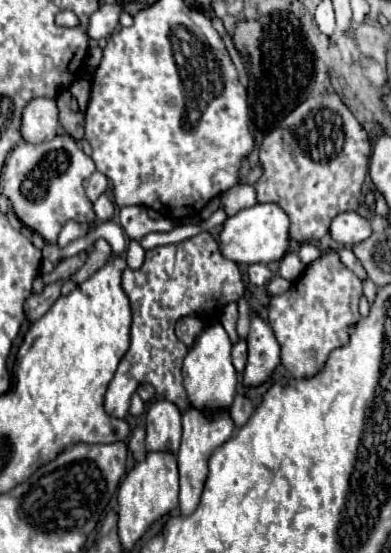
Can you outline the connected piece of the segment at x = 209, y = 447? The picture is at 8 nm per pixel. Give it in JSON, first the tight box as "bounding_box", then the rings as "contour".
{"bounding_box":[177,408,233,516],"contour":[[[189,408],[183,414],[183,438],[181,438],[181,448],[177,454],[177,466],[179,466],[179,508],[183,516],[189,516],[191,512],[195,512],[197,504],[199,504],[199,496],[203,492],[203,484],[207,478],[207,460],[211,458],[211,454],[225,444],[233,434],[233,420],[229,418],[227,412],[219,414],[217,418],[207,418],[205,414],[201,414],[195,408]]]}

